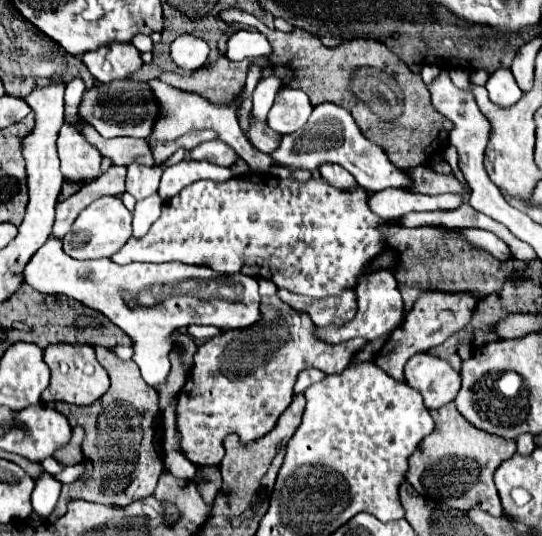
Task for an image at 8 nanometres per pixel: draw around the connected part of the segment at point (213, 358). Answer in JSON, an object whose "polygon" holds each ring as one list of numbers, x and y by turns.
{"polygon":[[284,302,278,306,262,304,260,312,262,316,254,326,244,330,226,330,224,334,206,340,194,356,194,368,178,396,178,430,182,434,182,450,196,466,220,464,224,456,224,438,228,434,238,434,242,444,254,442,268,434,280,414,290,406,300,370,314,366,326,374,340,374,350,366,354,354,368,344,364,338,352,338,340,344,322,342,316,338,316,326,308,314,292,310]]}

